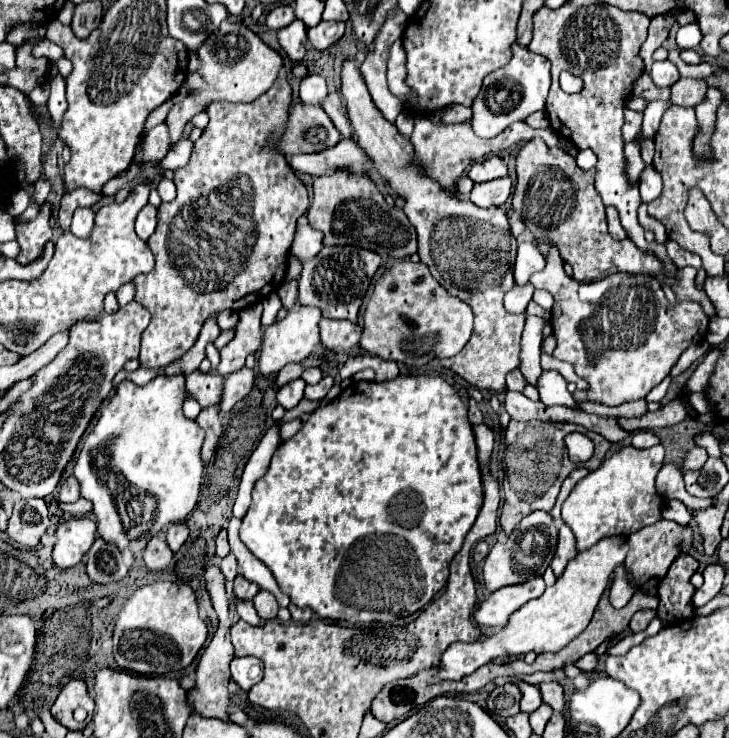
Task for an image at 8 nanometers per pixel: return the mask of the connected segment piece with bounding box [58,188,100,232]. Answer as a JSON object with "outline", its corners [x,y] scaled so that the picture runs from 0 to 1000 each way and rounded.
{"outline":[[[118,255],[88,260],[85,274],[82,274],[82,285],[80,285],[80,304],[82,304],[82,309],[88,314],[96,312],[96,298],[99,298],[102,285],[104,282],[123,282],[134,271],[137,271],[137,266],[132,266],[129,260],[121,260]]]}

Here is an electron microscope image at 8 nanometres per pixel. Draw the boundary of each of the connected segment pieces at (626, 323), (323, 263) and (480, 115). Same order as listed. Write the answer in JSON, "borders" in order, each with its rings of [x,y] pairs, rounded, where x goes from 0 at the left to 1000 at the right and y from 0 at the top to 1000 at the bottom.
{"borders":[[[[735,328],[749,350],[749,363],[735,369],[727,379],[733,390],[746,390],[760,401],[757,415],[757,447],[765,461],[760,485],[782,491],[796,512],[807,518],[804,528],[787,528],[790,545],[820,545],[829,550],[850,550],[856,545],[886,539],[886,534],[903,523],[930,491],[933,480],[947,466],[960,466],[971,450],[971,428],[960,409],[938,407],[919,412],[911,401],[905,382],[883,371],[840,371],[818,382],[793,382],[782,377],[768,355],[768,344],[754,336],[752,328]]],[[[444,333],[436,347],[417,355],[417,366],[409,379],[409,407],[414,415],[436,415],[444,431],[491,436],[494,415],[521,360],[524,350],[510,339],[491,333]]],[[[702,60],[702,79],[686,95],[672,98],[664,106],[664,114],[656,130],[647,138],[647,163],[645,171],[658,187],[678,187],[691,179],[702,165],[716,165],[727,154],[746,149],[752,122],[754,122],[754,81],[727,70],[713,60]]]]}

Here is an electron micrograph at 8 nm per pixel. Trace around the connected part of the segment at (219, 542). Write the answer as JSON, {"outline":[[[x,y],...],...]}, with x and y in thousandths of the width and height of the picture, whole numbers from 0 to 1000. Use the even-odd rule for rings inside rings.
{"outline":[[[305,718],[305,721],[299,724],[299,729],[296,729],[296,753],[299,753],[299,756],[307,756],[307,753],[313,753],[313,748],[316,748],[313,721]]]}

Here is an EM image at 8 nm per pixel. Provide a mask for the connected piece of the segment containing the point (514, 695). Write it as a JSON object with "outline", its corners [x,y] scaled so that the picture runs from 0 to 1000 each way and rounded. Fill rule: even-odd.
{"outline":[[[697,924],[675,935],[669,946],[669,965],[680,973],[697,973],[713,965],[713,932],[708,924]]]}

